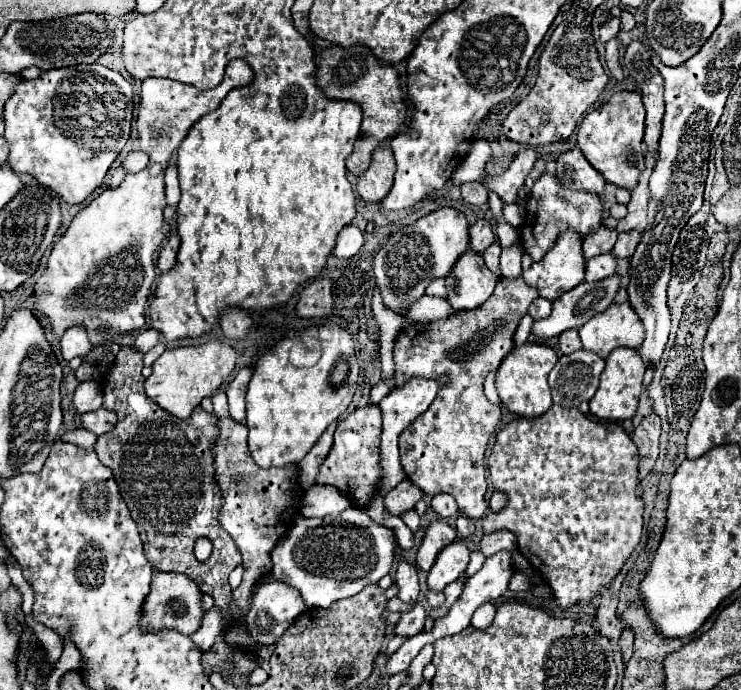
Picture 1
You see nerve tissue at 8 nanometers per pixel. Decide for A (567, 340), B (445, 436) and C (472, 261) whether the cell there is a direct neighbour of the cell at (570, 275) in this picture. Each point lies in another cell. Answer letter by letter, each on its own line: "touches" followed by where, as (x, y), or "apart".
A: apart
B: touches (530, 285)
C: apart

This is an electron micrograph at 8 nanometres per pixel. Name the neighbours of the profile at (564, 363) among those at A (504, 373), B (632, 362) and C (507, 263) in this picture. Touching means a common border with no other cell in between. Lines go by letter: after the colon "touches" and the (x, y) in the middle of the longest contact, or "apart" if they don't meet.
A: touches (548, 381)
B: touches (598, 381)
C: apart

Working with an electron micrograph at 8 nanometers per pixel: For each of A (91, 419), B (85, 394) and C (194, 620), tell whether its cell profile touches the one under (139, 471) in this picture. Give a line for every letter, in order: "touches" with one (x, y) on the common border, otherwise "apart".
A: touches (115, 423)
B: touches (102, 393)
C: touches (183, 574)

